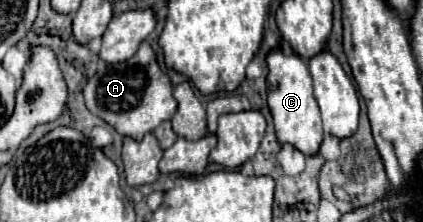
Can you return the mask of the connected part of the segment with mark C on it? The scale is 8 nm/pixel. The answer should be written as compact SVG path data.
M281 45L273 47L267 57L267 103L271 109L275 131L279 143L291 143L305 155L317 155L319 145L323 141L323 127L321 127L321 113L317 101L313 97L311 73L307 63L297 53L287 53Z

